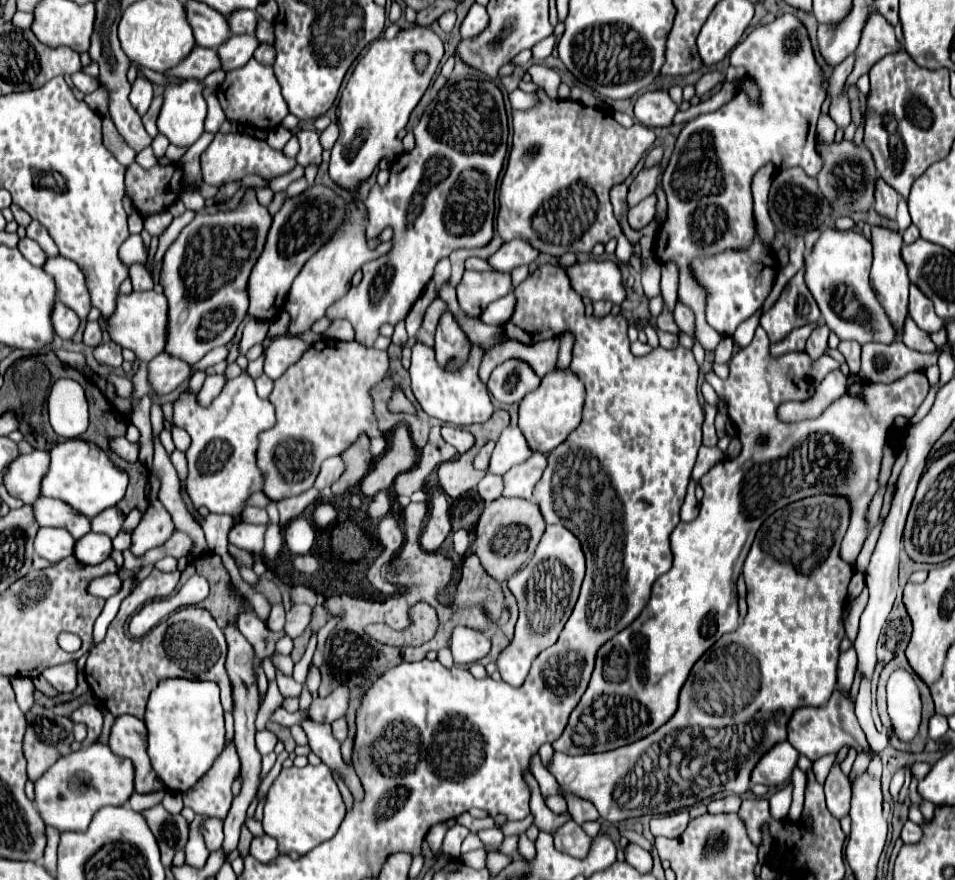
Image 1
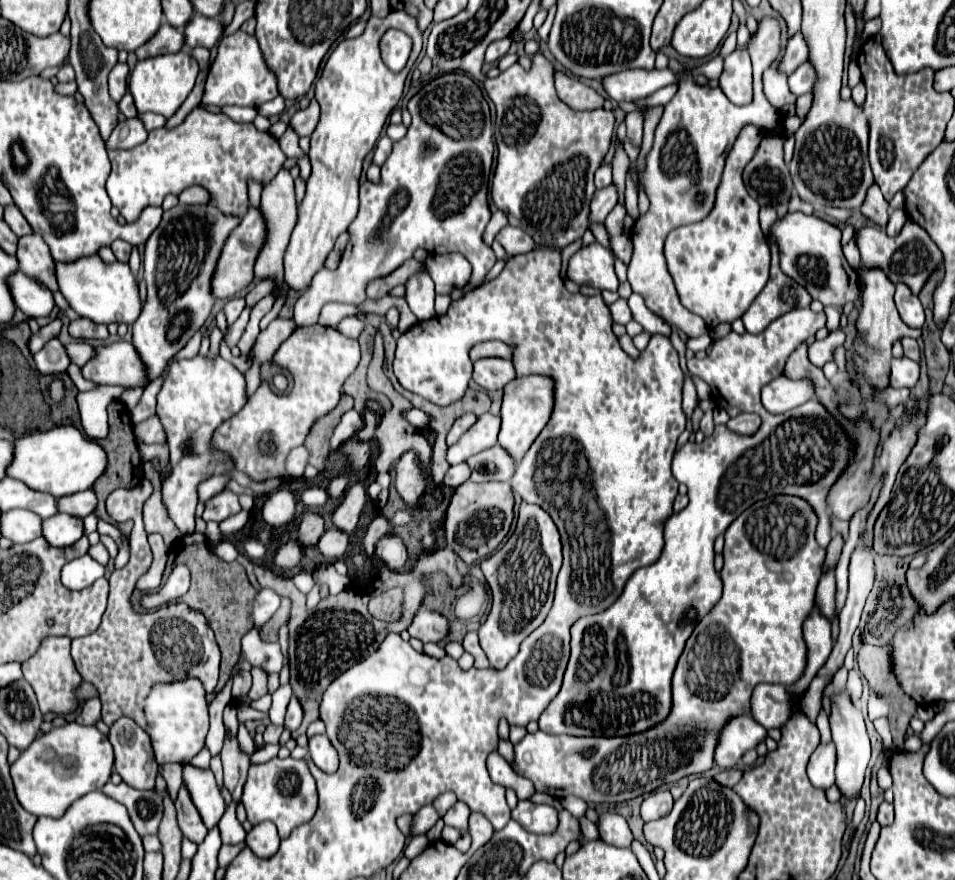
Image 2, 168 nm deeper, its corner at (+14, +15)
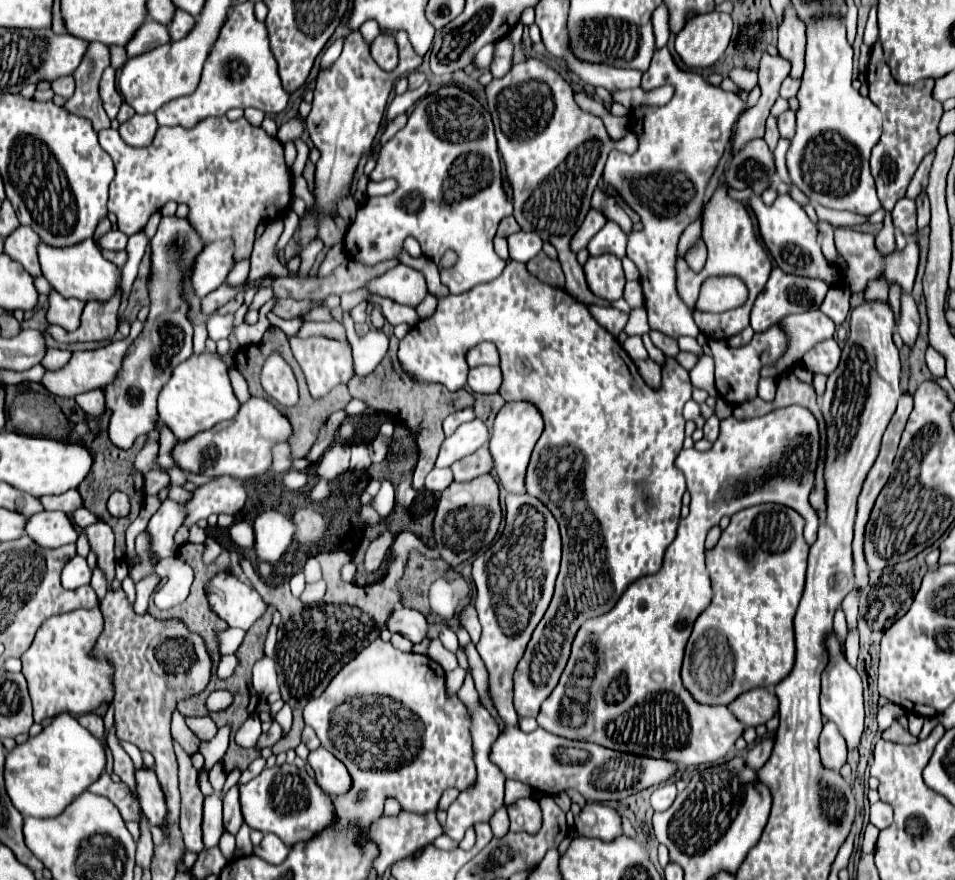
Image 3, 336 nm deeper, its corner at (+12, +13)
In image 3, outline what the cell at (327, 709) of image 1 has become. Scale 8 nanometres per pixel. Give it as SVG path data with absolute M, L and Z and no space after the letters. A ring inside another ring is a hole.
M272 722L272 728L268 730L266 736L260 736L258 740L258 746L260 748L266 748L266 746L274 746L278 740L282 738L282 726L278 722Z

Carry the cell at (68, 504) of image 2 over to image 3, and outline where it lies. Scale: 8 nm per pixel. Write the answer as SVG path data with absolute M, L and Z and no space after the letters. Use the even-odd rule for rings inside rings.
M68 490L60 496L44 496L44 498L40 498L40 502L46 510L60 510L64 514L72 514L74 510L84 506L84 500L78 490Z

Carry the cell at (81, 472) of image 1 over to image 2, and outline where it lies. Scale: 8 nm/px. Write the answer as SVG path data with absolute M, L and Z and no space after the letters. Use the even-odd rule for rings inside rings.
M58 426L46 432L28 434L14 440L14 460L6 468L6 476L24 482L28 488L48 492L52 496L68 496L90 490L106 468L106 452L96 440L88 438L76 426Z

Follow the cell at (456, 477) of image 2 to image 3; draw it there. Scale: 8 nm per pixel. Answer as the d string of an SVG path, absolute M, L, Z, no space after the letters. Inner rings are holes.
M434 468L428 476L426 476L426 488L432 492L442 492L446 486L450 486L454 482L452 470L450 468Z

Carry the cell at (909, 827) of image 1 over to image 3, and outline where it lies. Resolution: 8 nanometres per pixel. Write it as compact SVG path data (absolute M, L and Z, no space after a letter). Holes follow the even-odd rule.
M876 802L870 806L870 822L880 830L892 822L892 816L894 816L894 810L886 802Z

